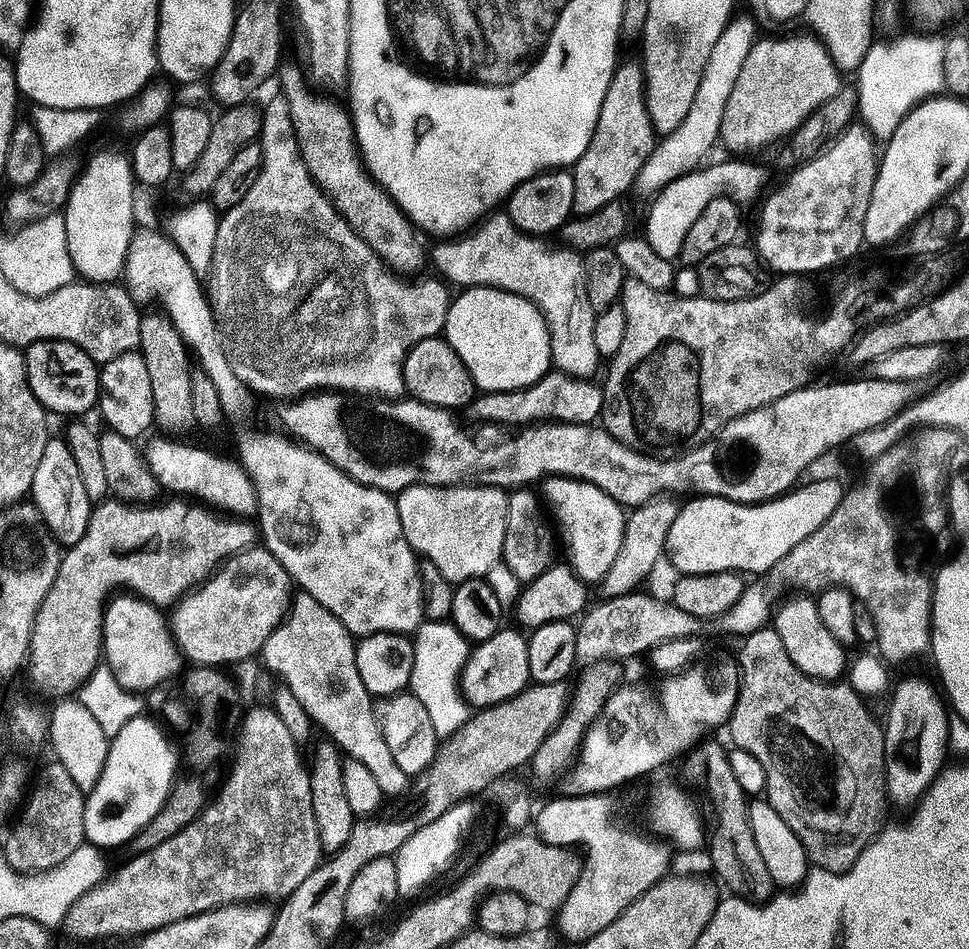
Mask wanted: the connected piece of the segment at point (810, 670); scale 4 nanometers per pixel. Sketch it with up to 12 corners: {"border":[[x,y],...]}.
{"border":[[811,595],[774,612],[774,629],[798,670],[841,681],[849,649],[822,622]]}

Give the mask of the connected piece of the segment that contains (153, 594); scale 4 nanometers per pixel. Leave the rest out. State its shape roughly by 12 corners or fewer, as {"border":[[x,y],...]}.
{"border":[[109,498],[63,553],[33,627],[38,691],[101,667],[123,590],[171,609],[257,543],[184,498]]}

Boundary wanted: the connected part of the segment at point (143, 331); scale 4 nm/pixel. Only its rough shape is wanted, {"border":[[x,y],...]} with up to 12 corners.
{"border":[[167,316],[140,321],[155,427],[194,428],[194,364]]}

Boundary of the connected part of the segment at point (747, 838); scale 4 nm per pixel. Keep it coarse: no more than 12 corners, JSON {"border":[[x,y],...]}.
{"border":[[720,744],[687,757],[708,787],[715,879],[767,904],[778,889],[751,826],[750,797]]}

